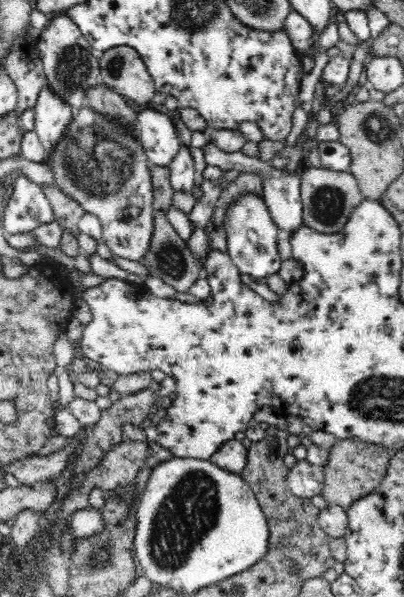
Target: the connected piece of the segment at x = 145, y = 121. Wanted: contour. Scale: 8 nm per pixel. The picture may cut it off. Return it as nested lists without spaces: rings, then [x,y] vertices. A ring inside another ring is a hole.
[[[146,109],[137,114],[138,140],[152,165],[168,167],[182,142],[170,114]]]

